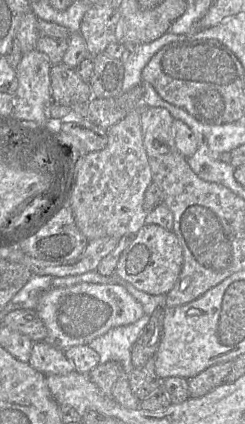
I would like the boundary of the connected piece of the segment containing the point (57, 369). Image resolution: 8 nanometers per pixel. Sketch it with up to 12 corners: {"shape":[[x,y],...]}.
{"shape":[[33,343],[28,363],[44,375],[75,371],[64,351]]}

